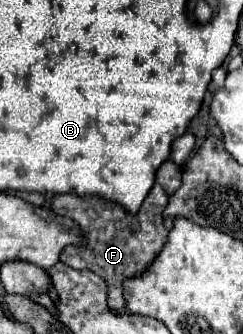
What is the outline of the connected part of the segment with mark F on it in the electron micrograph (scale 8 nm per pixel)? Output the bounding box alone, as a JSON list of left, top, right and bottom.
[53,183,169,311]

